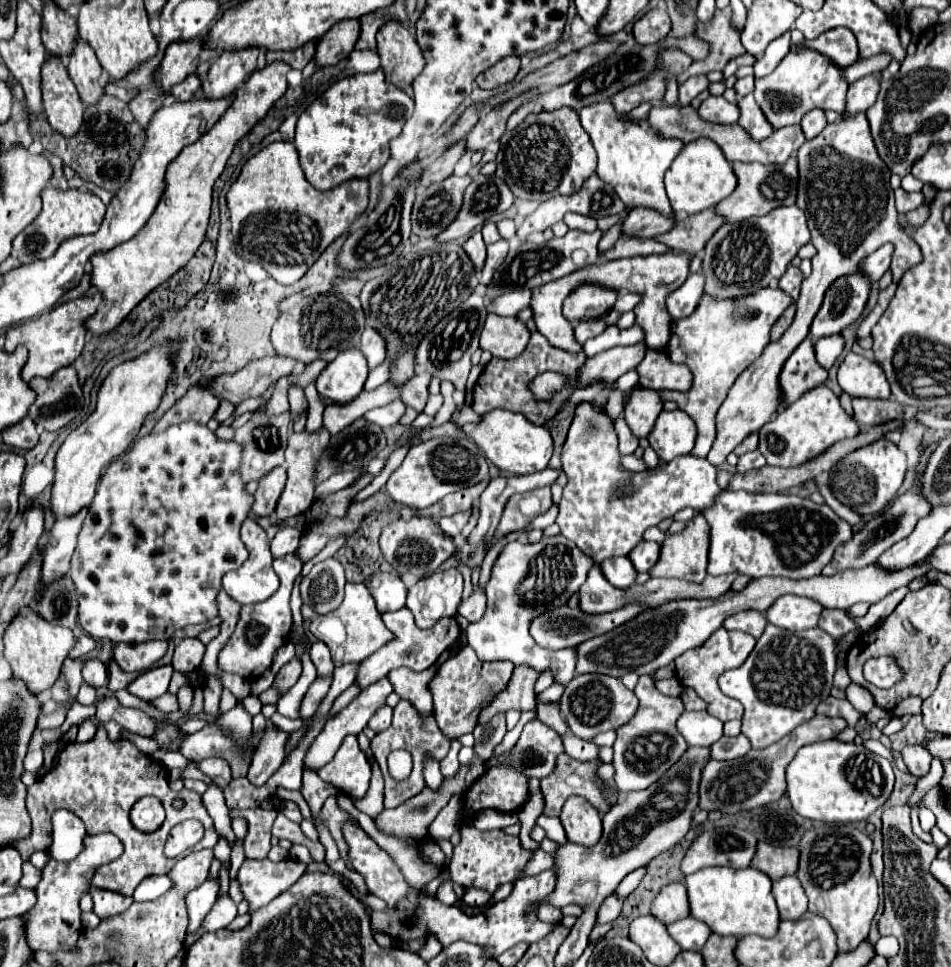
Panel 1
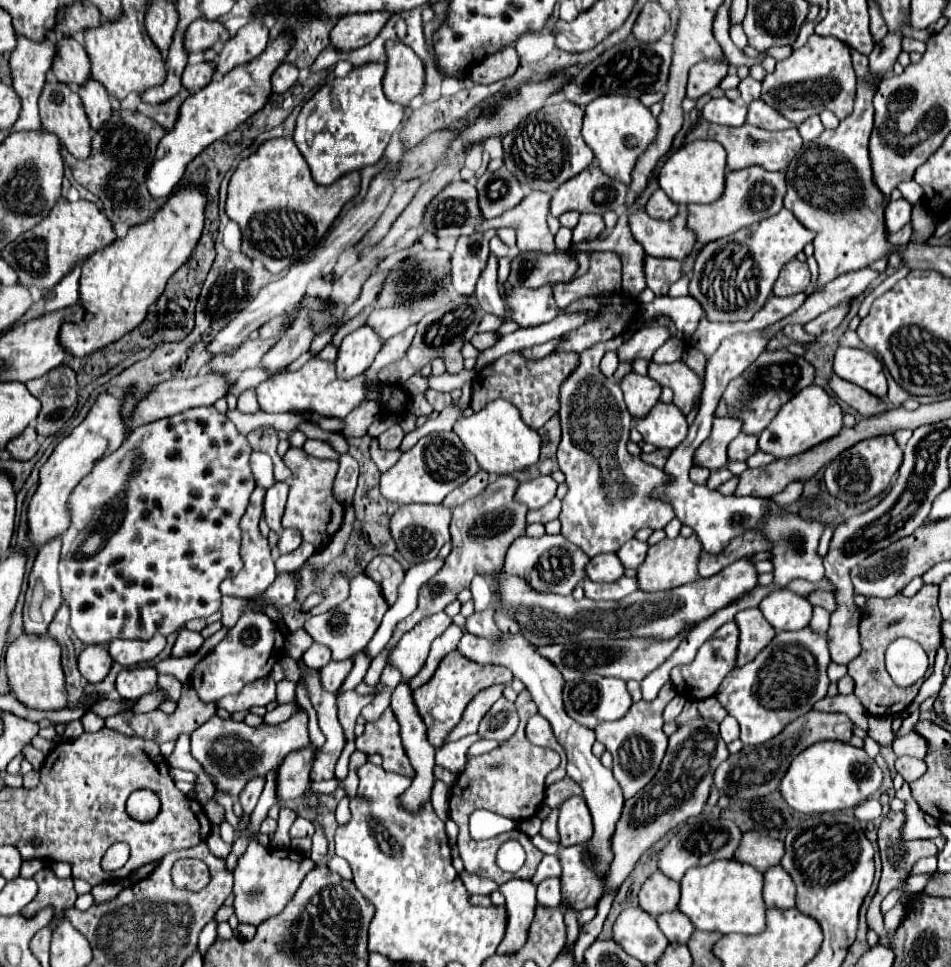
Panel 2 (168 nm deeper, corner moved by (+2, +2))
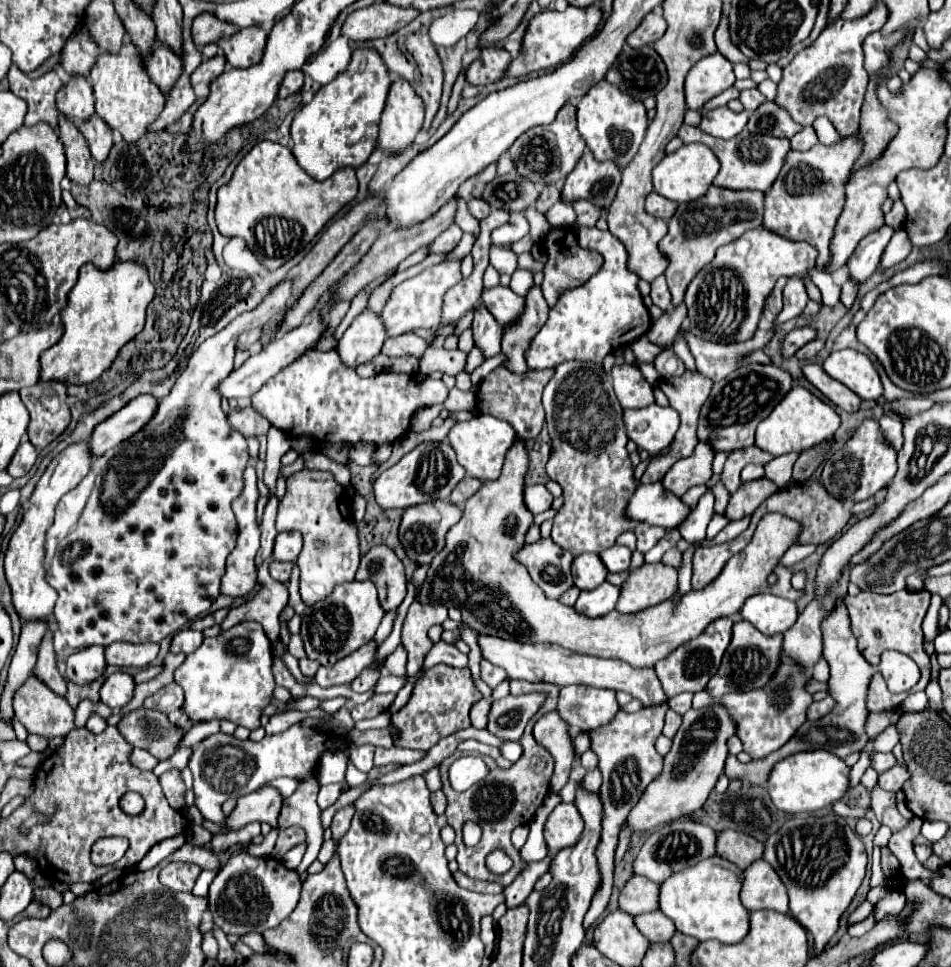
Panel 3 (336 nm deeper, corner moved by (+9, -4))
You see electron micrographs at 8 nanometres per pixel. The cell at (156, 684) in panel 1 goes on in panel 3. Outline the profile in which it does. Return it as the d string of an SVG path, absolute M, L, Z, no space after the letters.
M118 671L106 677L106 681L102 683L100 701L110 709L114 709L116 713L120 713L120 709L132 699L132 691L134 691L134 679L128 673Z

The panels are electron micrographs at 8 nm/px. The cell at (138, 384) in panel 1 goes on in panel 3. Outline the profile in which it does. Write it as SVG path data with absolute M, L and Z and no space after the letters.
M86 441L80 445L70 445L56 459L52 459L52 463L40 477L40 481L30 497L30 509L24 513L22 523L18 525L18 529L14 531L14 535L8 543L6 559L4 559L4 573L6 573L6 581L10 585L10 591L12 591L14 609L22 623L42 621L48 629L52 629L52 625L50 625L54 621L52 609L58 599L58 593L44 581L44 565L42 565L44 539L46 539L48 527L52 525L54 509L56 509L60 497L64 493L68 493L70 489L74 489L82 481L82 477L86 477L90 463L92 463L92 455L88 453Z

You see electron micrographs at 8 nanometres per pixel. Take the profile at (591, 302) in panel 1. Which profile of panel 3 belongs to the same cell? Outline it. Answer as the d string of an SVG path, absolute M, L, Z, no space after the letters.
M550 229L548 235L542 241L542 247L544 247L544 253L548 255L548 261L544 263L542 293L544 293L544 299L548 301L550 307L554 305L556 297L564 289L572 289L572 287L582 285L602 265L602 255L600 253L596 253L592 249L584 249L584 247L578 245L578 237L576 237L576 231L574 229Z

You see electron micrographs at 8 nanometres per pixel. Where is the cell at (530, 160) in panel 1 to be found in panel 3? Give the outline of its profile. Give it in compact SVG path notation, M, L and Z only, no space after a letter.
M568 103L564 105L564 109L560 109L556 121L552 121L550 125L540 125L540 129L528 129L524 137L518 137L518 141L510 149L510 155L516 163L516 171L522 177L528 177L538 185L548 185L566 177L574 169L584 149L586 143L576 129L576 107Z

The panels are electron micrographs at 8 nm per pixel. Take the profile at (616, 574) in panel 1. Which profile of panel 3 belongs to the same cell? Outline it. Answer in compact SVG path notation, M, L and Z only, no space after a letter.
M596 553L576 555L572 561L572 577L578 589L596 589L606 581L606 567Z

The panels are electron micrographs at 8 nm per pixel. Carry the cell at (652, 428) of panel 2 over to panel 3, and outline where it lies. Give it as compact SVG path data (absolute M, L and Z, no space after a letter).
M652 403L644 409L626 409L624 425L628 439L654 455L672 443L680 427L680 417L672 407L660 407Z

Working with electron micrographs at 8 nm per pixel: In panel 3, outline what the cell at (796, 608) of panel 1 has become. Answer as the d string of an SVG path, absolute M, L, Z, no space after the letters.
M760 593L746 599L740 609L740 615L744 621L752 623L760 633L776 635L788 631L796 623L798 609L794 601L770 593Z

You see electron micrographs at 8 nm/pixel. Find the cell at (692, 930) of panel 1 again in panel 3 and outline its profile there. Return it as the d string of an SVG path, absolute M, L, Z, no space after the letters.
M660 911L636 915L634 925L648 941L670 941L672 933L676 931L672 921L668 921L668 917L664 917L664 913L660 913Z

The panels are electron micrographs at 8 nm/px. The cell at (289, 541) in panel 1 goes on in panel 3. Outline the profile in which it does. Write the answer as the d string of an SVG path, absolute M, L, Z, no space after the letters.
M296 531L290 533L278 533L274 543L274 559L276 561L296 561L296 557L302 551L302 535Z

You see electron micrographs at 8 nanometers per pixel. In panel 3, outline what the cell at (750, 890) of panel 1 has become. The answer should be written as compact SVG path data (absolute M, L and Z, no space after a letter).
M714 855L680 873L674 873L660 885L658 907L676 925L676 931L698 941L718 939L722 943L742 941L748 933L748 909L740 901L741 871L731 862Z

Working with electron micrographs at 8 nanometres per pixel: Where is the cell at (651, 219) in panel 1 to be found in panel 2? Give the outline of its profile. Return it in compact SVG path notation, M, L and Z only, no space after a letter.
M655 189L655 193L649 197L647 205L645 205L645 211L649 213L649 217L653 219L663 219L663 221L669 221L677 215L677 205L661 191L661 189Z

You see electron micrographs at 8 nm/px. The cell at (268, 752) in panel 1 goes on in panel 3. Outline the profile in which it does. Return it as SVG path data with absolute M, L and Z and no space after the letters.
M238 853L232 855L216 873L208 893L208 909L214 915L214 925L226 935L264 933L264 929L276 927L294 911L300 897L300 887L302 883L296 871L286 869L282 861Z

